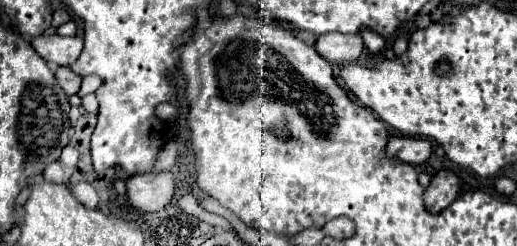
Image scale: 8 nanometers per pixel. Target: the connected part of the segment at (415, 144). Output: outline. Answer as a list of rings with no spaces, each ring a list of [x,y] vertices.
[[[392,136],[388,140],[388,154],[396,156],[406,164],[422,164],[432,154],[432,144],[426,138],[406,138]]]

